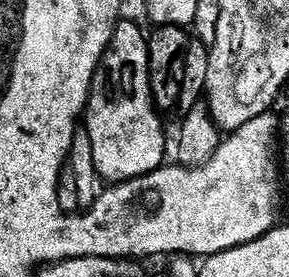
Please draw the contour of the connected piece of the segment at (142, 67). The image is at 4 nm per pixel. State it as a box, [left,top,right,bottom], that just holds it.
[86,19,170,182]

